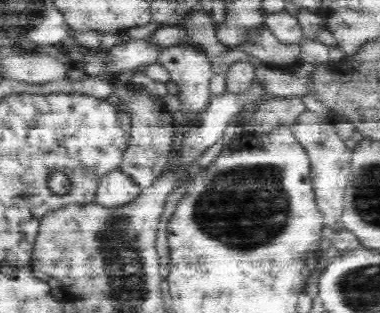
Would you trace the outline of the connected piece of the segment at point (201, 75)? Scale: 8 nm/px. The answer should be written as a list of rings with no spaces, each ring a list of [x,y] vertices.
[[[175,45],[167,47],[159,51],[159,63],[161,63],[171,75],[171,80],[177,84],[179,94],[180,109],[178,112],[182,114],[182,118],[186,120],[186,124],[197,124],[201,122],[199,114],[203,114],[210,104],[212,97],[209,90],[209,84],[212,76],[212,68],[209,56],[205,55],[205,51],[193,48],[191,45]]]

